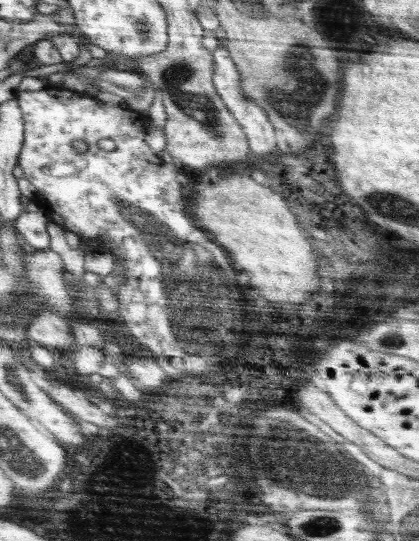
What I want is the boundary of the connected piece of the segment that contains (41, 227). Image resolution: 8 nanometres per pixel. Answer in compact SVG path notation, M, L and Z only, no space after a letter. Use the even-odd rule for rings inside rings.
M42 210L39 212L24 211L16 218L16 227L21 240L36 250L49 249L50 236L47 232L47 222L50 221Z

